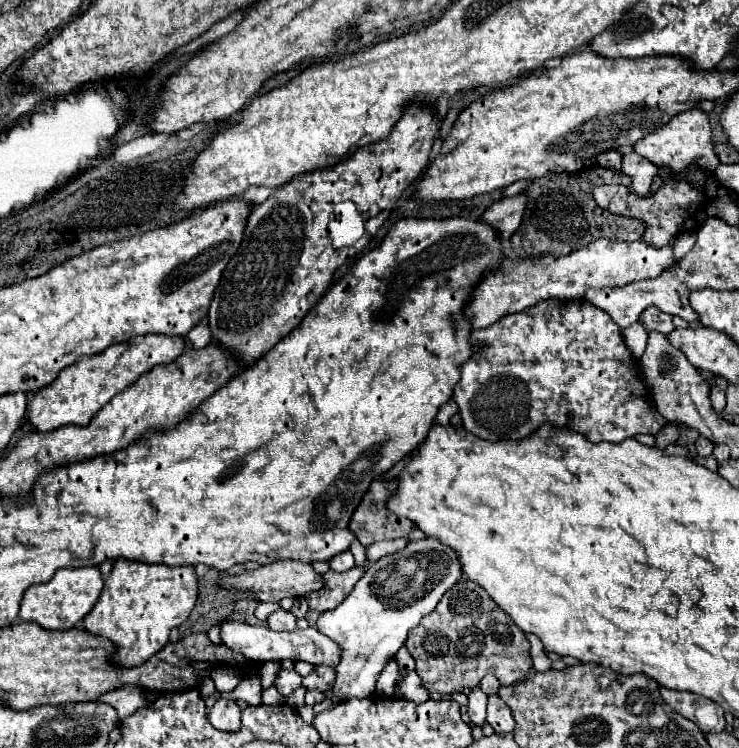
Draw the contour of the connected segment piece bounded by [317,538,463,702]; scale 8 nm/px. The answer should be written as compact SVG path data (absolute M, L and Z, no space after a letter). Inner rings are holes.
M431 538L409 542L403 550L371 562L353 592L317 620L319 632L335 640L341 648L341 662L337 664L337 680L333 686L335 698L343 702L375 694L375 682L381 670L403 646L409 630L435 610L441 596L459 578L463 578L463 572L457 554Z

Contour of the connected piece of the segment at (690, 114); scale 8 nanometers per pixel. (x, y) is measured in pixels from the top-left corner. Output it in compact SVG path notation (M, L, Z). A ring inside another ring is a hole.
M691 108L687 112L681 112L679 116L673 116L665 128L659 128L657 132L651 132L639 140L639 144L633 144L633 150L647 160L651 160L659 168L671 168L673 172L683 172L683 168L689 168L689 164L707 168L709 172L719 164L717 154L713 152L711 142L711 126L707 120L707 114L699 108Z

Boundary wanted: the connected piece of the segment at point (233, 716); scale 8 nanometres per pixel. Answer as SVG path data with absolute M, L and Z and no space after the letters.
M219 698L213 708L209 710L209 720L215 724L215 728L225 732L235 732L241 726L241 708L235 700Z

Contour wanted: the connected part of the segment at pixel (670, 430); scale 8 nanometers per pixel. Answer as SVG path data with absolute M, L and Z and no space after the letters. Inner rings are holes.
M669 422L657 436L657 448L665 448L667 444L673 444L673 442L677 442L677 438L679 438L679 424L677 422Z

